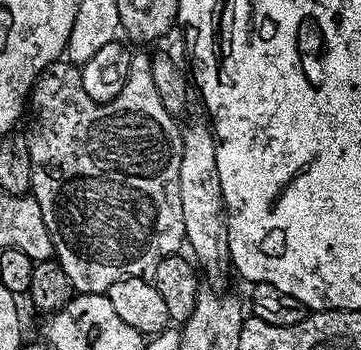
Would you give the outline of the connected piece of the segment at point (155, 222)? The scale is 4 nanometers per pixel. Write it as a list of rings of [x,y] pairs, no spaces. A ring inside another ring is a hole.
[[[132,54],[129,77],[125,81],[125,89],[113,97],[108,103],[98,103],[85,93],[79,76],[80,68],[74,63],[56,61],[39,74],[31,87],[29,96],[29,115],[31,124],[25,127],[27,144],[29,145],[29,161],[31,162],[30,194],[35,196],[37,205],[41,205],[41,217],[45,217],[45,229],[49,229],[49,237],[53,241],[54,258],[65,269],[65,277],[69,277],[72,288],[84,295],[102,295],[113,285],[113,281],[125,279],[129,275],[146,276],[154,271],[157,261],[170,255],[178,255],[184,250],[187,234],[185,233],[185,216],[181,213],[181,145],[183,133],[177,119],[165,111],[160,94],[153,85],[153,72],[150,68],[150,54]]]

